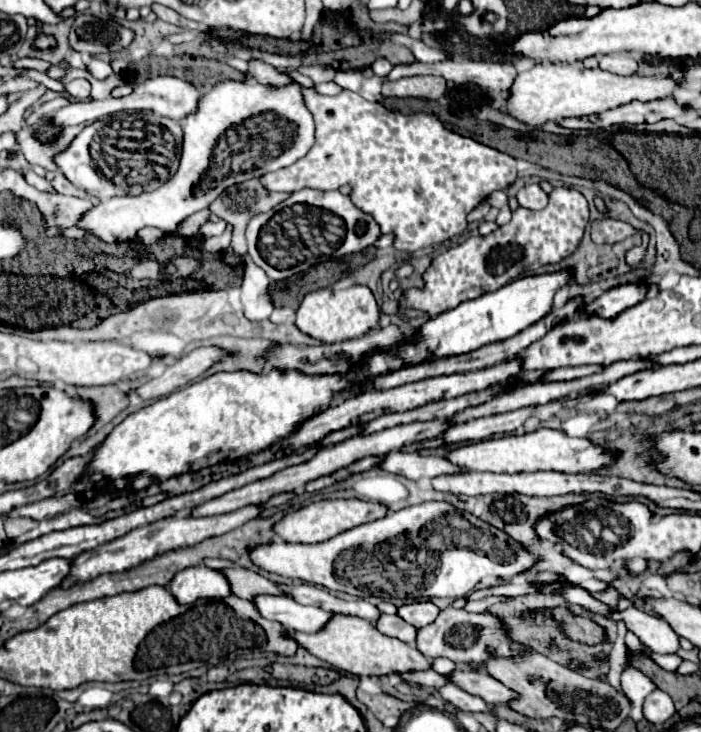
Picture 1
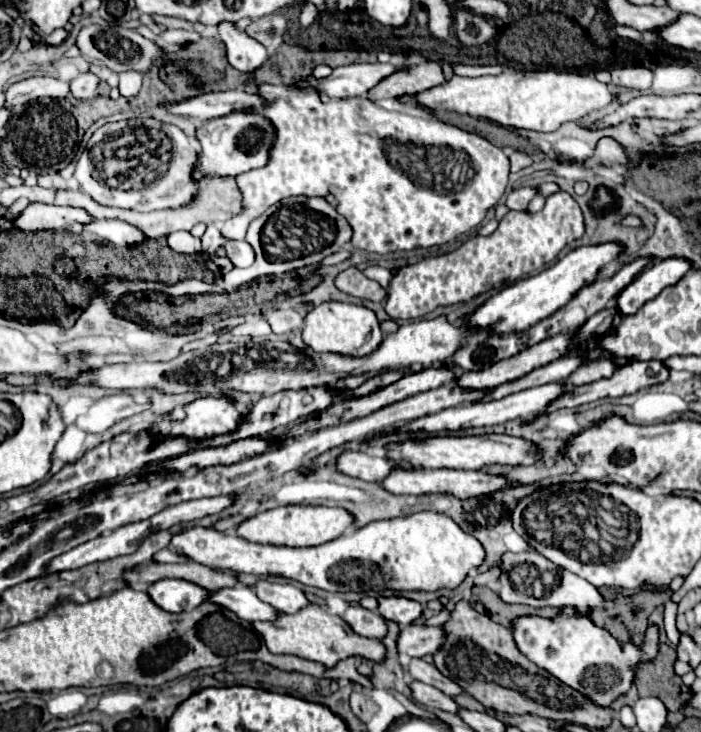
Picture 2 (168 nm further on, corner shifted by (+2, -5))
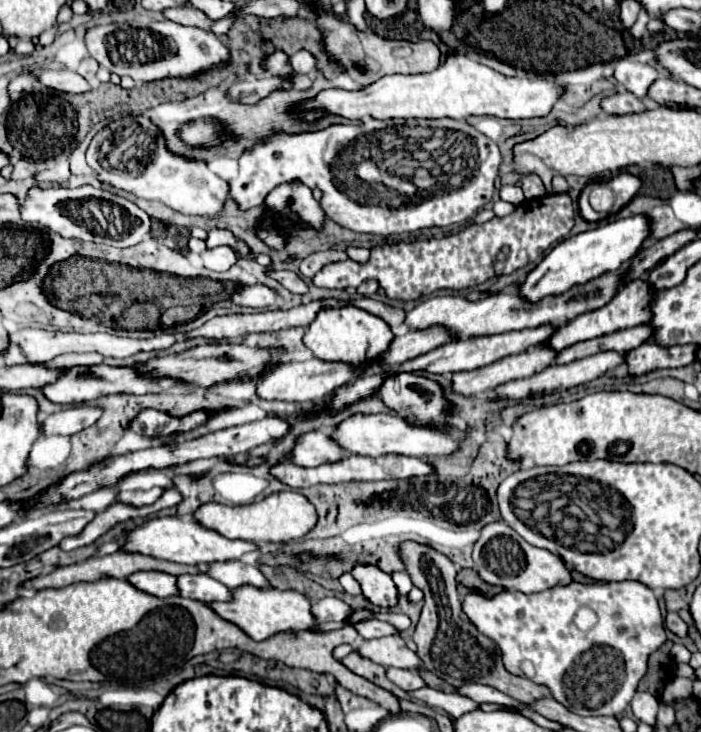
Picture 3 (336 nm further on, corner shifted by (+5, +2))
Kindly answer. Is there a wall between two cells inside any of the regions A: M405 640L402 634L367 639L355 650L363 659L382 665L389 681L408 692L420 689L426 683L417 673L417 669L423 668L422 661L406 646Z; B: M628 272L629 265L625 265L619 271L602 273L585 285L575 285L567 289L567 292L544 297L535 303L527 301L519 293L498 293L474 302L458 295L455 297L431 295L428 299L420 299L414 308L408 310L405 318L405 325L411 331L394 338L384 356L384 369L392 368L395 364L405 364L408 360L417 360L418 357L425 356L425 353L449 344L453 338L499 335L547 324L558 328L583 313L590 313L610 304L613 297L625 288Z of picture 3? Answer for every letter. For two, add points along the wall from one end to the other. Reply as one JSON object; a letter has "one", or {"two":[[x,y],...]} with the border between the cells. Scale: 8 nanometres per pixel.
{"A":{"two":[[384,667],[396,666],[416,671]]},"B":{"two":[[411,330],[439,324],[448,328],[452,332],[453,337]]}}

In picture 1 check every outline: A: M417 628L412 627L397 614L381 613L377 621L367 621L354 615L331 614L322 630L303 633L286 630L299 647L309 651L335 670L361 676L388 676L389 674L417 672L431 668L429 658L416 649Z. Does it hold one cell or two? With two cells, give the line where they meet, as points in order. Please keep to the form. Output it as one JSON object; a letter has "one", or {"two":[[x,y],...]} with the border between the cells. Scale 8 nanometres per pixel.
{"A":{"two":[[374,622],[374,625],[384,634],[415,646]]}}

